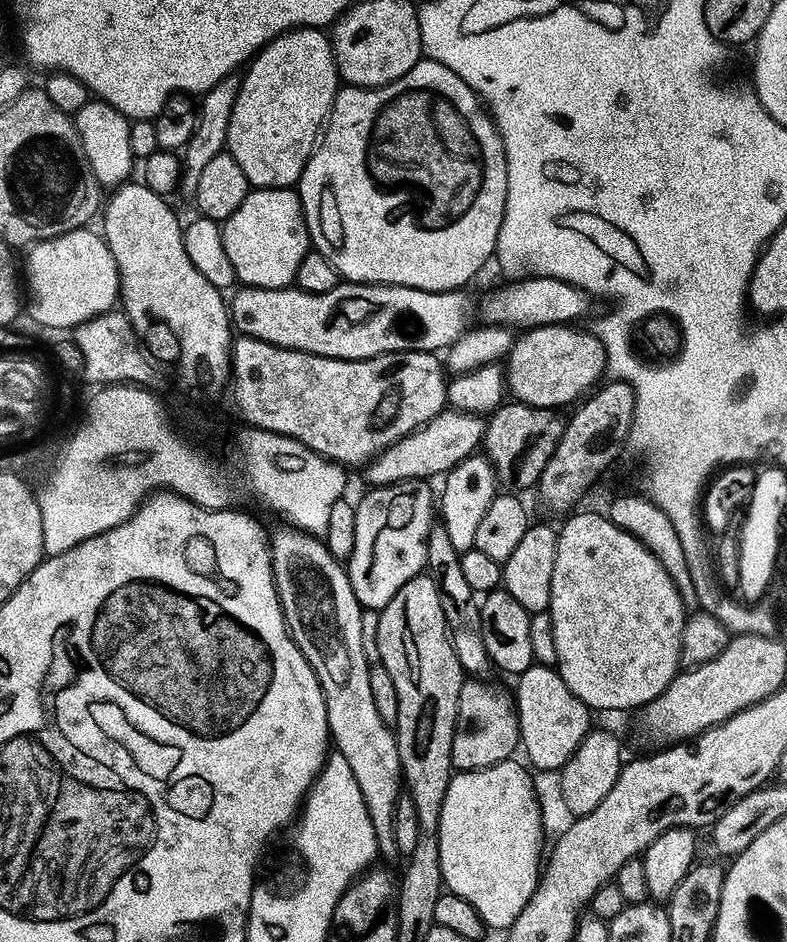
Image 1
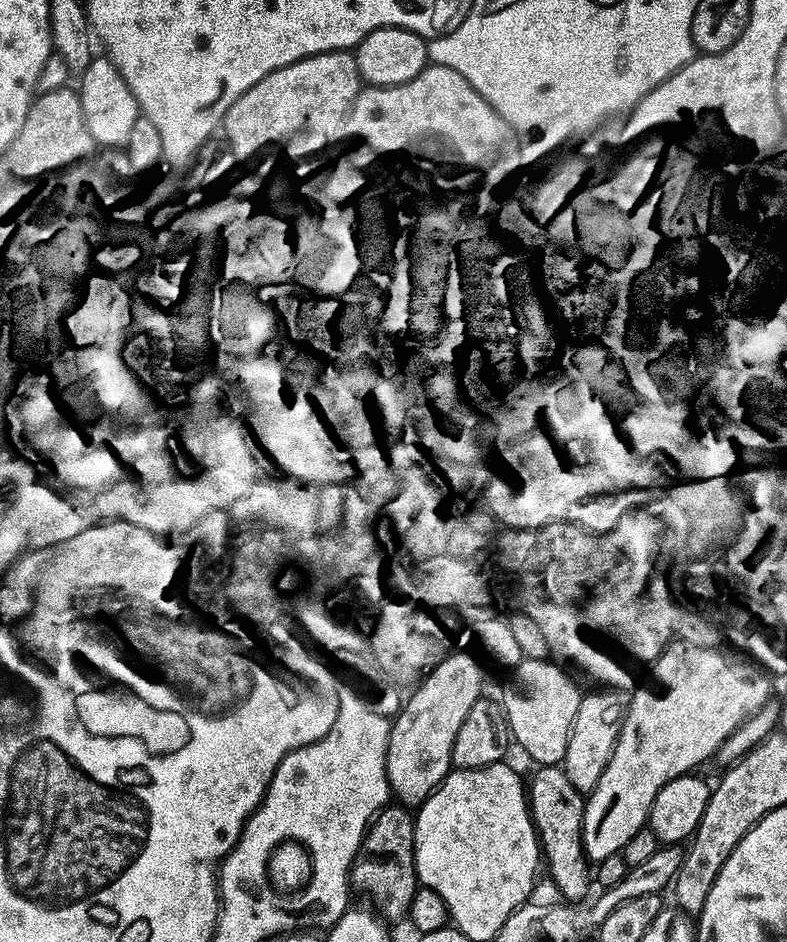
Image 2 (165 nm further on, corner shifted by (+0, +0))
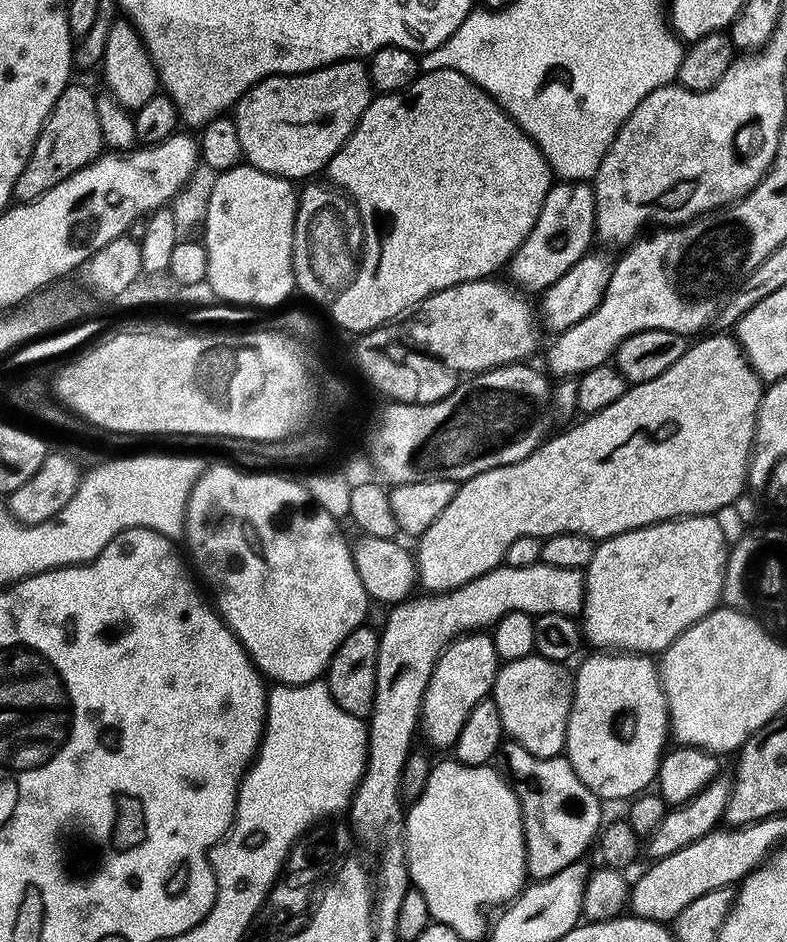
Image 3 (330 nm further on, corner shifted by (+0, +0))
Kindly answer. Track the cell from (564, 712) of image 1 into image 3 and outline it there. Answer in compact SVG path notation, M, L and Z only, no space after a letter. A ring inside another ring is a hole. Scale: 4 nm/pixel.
M535 654L510 660L499 669L491 689L507 739L526 746L535 756L550 758L565 751L574 680L564 668L567 667L563 663Z

